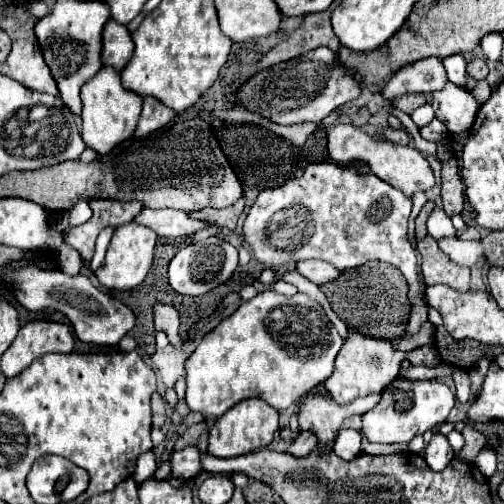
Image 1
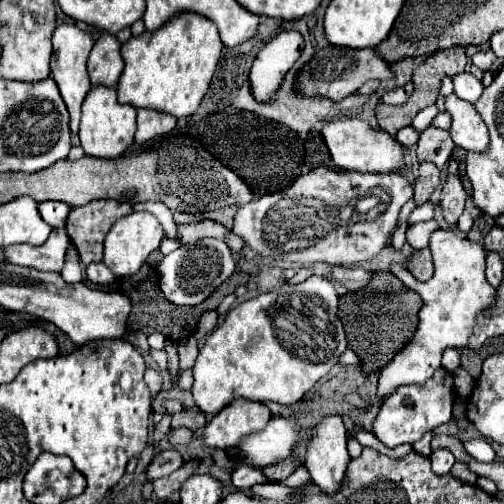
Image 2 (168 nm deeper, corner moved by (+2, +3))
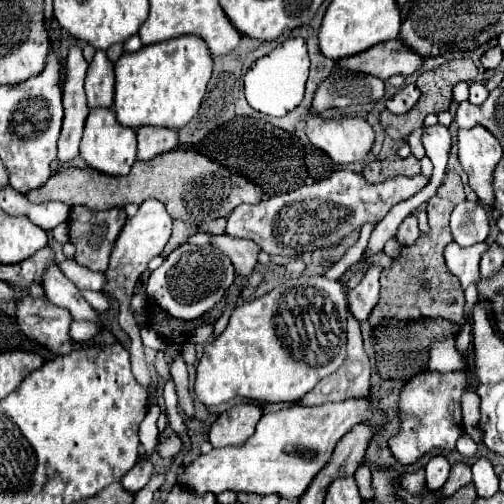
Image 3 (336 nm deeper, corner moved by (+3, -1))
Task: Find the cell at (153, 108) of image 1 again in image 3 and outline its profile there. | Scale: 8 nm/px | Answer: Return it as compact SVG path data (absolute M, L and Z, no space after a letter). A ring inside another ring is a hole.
M138 127L138 159L150 161L156 155L168 153L178 147L178 135L166 127Z

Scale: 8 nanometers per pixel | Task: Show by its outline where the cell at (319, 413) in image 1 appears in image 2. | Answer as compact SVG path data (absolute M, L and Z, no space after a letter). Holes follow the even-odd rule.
M327 415L321 417L321 421L311 429L311 437L307 439L307 455L305 455L305 467L311 475L311 479L325 491L333 493L339 489L343 477L345 477L345 467L349 463L349 453L347 453L347 429L341 421L339 415Z

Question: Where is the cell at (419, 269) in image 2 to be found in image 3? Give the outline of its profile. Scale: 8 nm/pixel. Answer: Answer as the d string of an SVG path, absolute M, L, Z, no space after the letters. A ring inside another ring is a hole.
M446 171L442 185L436 195L428 201L428 223L430 233L420 233L412 247L402 247L400 255L392 261L388 269L382 269L380 275L380 299L372 309L368 321L370 327L380 327L382 319L398 319L398 321L416 321L416 319L448 319L456 325L466 323L464 313L465 296L458 279L448 275L445 266L444 247L452 243L452 233L448 227L448 219L452 209L464 201L464 187L460 175L456 171Z

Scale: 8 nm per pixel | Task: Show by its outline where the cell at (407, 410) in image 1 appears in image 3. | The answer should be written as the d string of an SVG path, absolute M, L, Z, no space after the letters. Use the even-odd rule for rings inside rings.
M420 373L404 385L400 393L400 433L390 439L390 449L402 465L414 465L432 449L454 451L462 431L460 399L468 387L466 375L454 373Z

